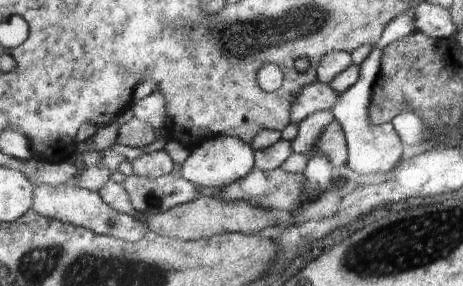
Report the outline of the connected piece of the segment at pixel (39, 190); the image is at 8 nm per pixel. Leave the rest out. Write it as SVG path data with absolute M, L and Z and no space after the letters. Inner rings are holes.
M67 182L56 187L50 185L34 185L34 206L32 209L46 217L64 223L79 225L100 235L111 235L126 241L140 241L149 230L143 222L135 220L128 214L117 212L111 208L98 192L73 187Z

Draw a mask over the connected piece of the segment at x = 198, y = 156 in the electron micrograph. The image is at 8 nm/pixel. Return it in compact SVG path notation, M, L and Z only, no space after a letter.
M217 135L203 139L191 148L191 156L181 165L180 175L194 186L211 186L218 188L227 186L242 179L254 167L253 150L246 142L227 135Z

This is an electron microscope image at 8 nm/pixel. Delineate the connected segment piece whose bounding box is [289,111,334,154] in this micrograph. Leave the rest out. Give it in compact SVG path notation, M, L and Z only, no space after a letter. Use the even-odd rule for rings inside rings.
M315 111L296 124L296 137L289 143L290 152L306 154L321 129L334 118L329 111Z

